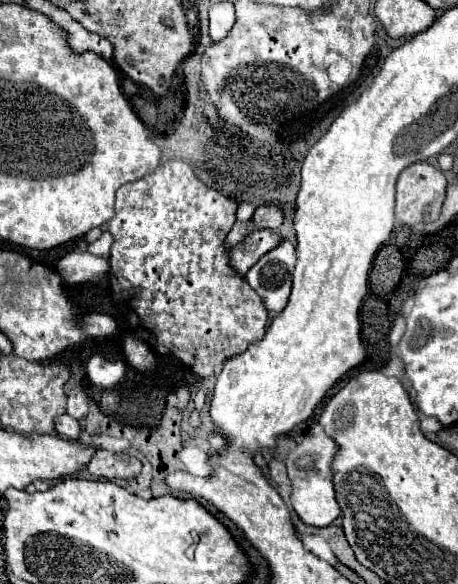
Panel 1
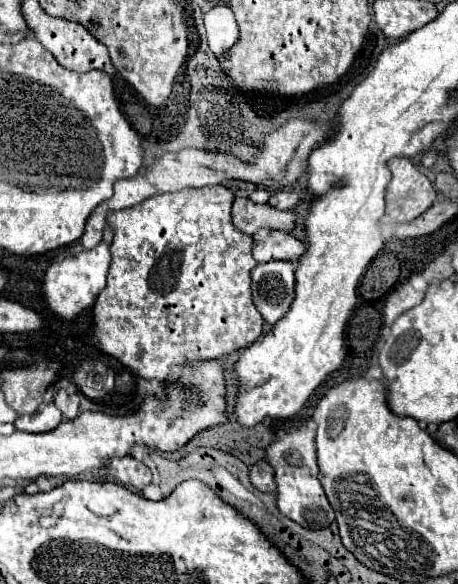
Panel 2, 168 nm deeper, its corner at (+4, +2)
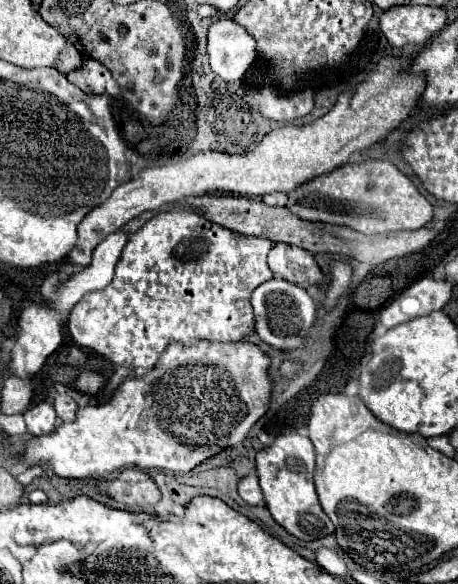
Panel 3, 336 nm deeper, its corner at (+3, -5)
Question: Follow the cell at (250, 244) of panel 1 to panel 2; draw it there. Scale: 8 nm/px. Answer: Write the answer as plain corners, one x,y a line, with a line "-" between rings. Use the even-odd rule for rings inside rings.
259,229
253,235
253,239
255,239
253,257
257,259
257,263
269,263
269,261
297,263
301,253
305,253
305,243
301,243
297,237
285,231

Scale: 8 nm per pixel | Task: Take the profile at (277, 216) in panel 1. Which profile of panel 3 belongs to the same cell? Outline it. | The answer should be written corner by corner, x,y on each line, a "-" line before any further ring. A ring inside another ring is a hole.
386,160
344,164
330,174
322,174
290,192
286,208
304,220
350,226
362,234
418,230
432,220
432,204
404,172

